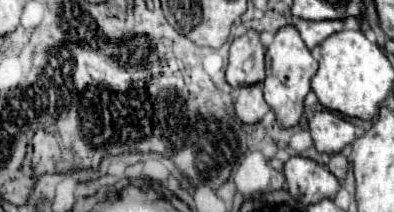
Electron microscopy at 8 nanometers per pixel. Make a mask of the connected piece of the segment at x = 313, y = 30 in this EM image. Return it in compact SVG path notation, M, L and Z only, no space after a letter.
M293 19L293 25L301 33L305 45L313 49L321 41L325 41L329 35L341 31L345 27L343 19L325 19L325 21L307 21L307 19Z

